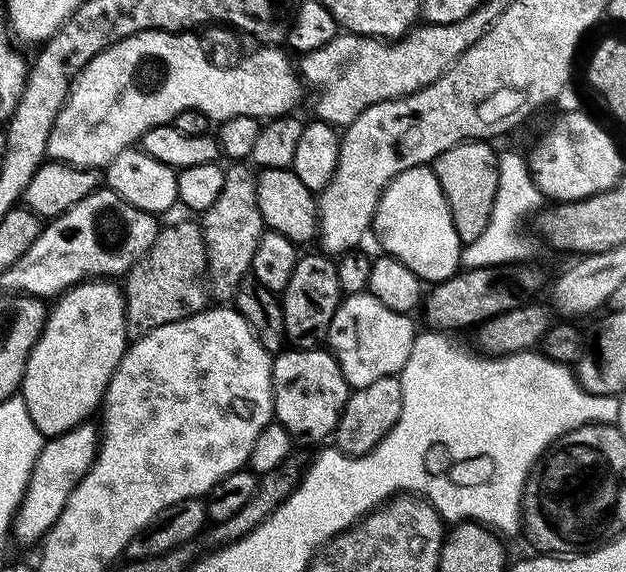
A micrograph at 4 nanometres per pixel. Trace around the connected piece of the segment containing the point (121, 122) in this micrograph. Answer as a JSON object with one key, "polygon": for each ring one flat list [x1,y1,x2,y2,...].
{"polygon":[[149,29,125,37,96,54,71,81,70,92,52,123,46,156,51,161,102,171,112,163,112,159,116,159,116,155,120,155,120,151,141,142,142,136,152,127,171,124,180,111,195,109,214,123,236,119,236,115,269,119,293,114,304,85,299,70,290,66,289,56,291,54,282,47,258,47,258,57,250,57,242,69,235,73,222,73,222,69,210,69,210,65,202,61,202,52,194,41,194,31,165,33]]}

